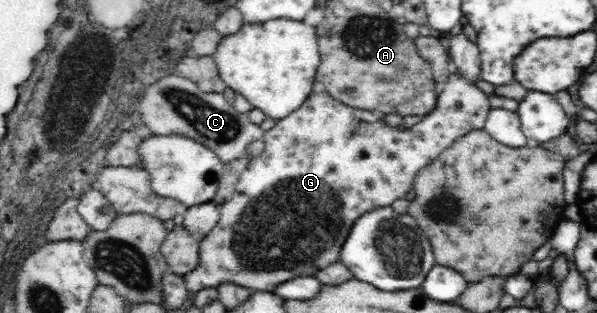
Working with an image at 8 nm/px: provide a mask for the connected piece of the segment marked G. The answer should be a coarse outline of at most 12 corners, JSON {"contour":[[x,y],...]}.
{"contour":[[452,71],[410,129],[313,93],[200,241],[192,293],[339,259],[490,96]]}

